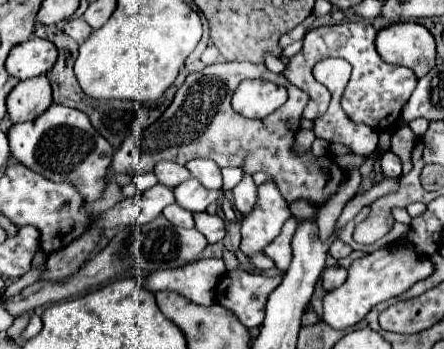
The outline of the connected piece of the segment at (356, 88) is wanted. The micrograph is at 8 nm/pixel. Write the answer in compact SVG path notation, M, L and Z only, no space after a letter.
M365 20L311 28L305 34L301 52L295 54L283 70L283 76L293 86L297 86L297 88L301 88L309 94L309 108L305 108L305 112L303 112L305 118L314 120L314 118L322 116L328 109L331 97L325 86L318 83L313 77L313 66L319 60L325 60L325 58L345 58L353 68L351 70L351 80L349 80L347 90L343 94L343 110L347 112L347 116L353 122L367 124L375 130L387 130L389 126L393 126L399 120L405 102L409 100L411 92L417 86L417 76L409 68L393 66L393 64L383 62L379 58L379 54L375 52L375 44L373 44L375 34L377 32L371 26L371 22L365 22Z

